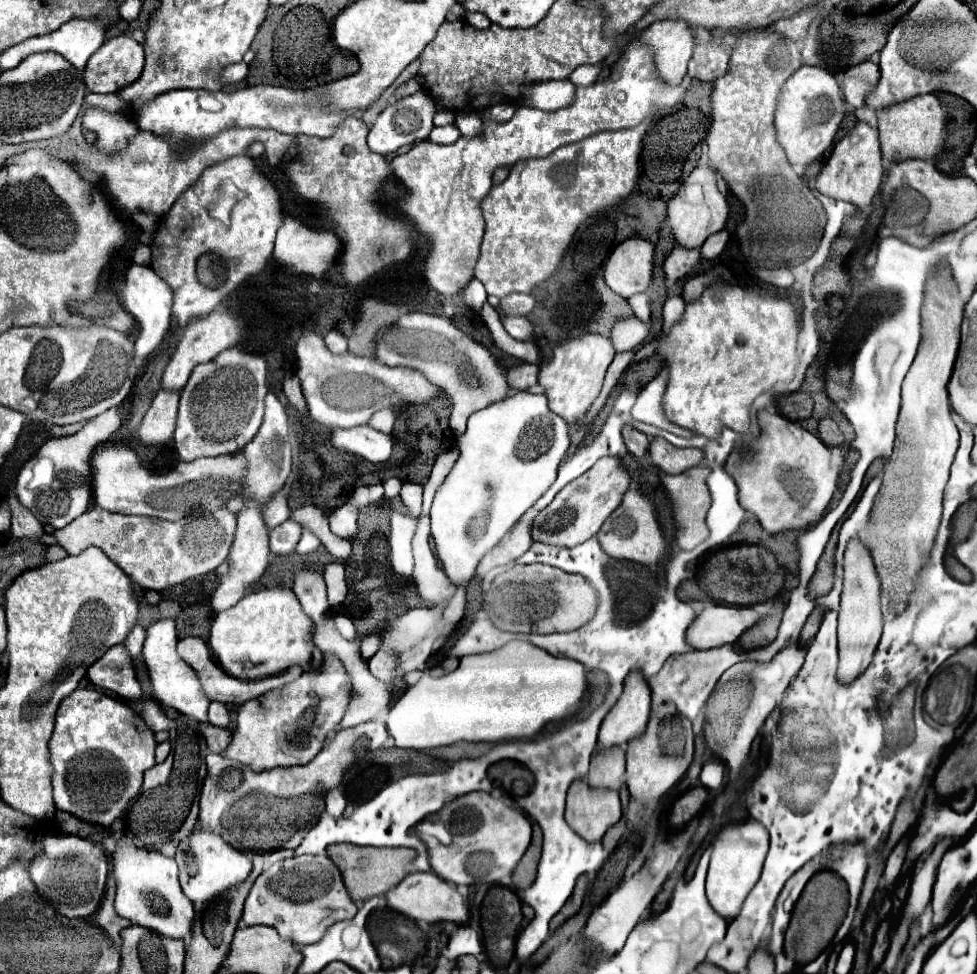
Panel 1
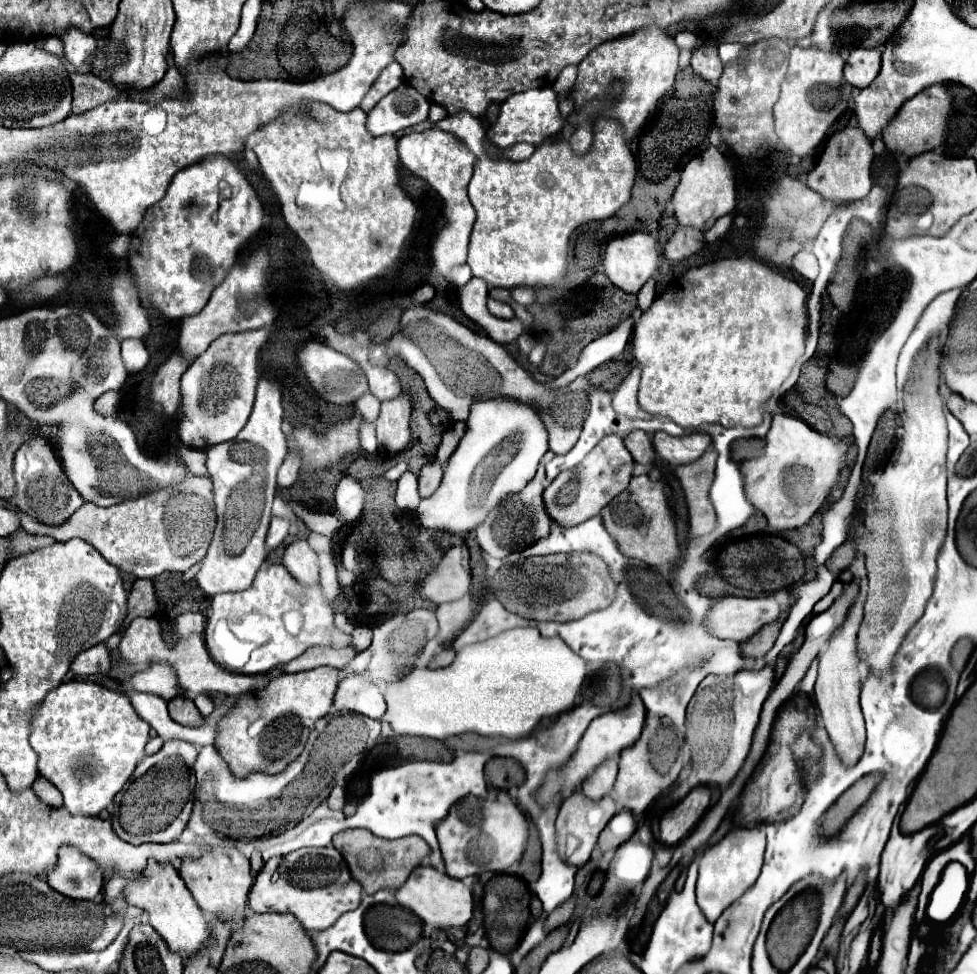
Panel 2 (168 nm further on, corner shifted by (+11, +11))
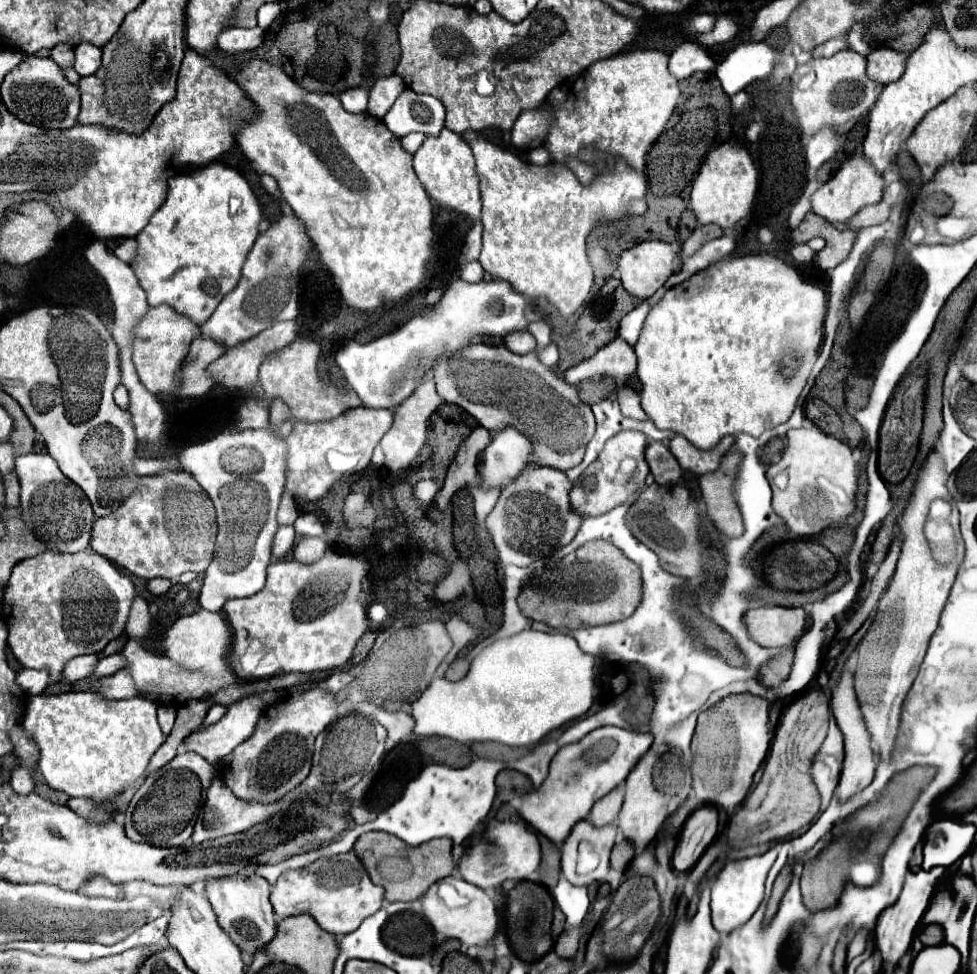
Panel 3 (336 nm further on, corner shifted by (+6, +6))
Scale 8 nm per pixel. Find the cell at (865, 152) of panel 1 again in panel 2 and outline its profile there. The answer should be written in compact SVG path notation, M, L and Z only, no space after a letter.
M846 127L828 139L824 153L820 155L820 161L808 173L808 187L832 203L848 203L864 199L872 189L872 177L870 177L872 161L874 151L870 139L862 135L858 127Z

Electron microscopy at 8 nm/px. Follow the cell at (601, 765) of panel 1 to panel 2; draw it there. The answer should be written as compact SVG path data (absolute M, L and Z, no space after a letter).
M618 759L606 761L606 765L600 765L598 773L594 773L594 777L590 777L586 785L582 785L582 793L592 801L600 801L602 797L612 793L616 775L618 775Z

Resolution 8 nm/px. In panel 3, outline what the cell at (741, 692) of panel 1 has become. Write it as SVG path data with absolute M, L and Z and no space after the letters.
M751 692L725 696L701 712L691 740L691 776L699 804L707 802L723 808L739 806L753 784L753 774L767 756L771 736L769 702Z

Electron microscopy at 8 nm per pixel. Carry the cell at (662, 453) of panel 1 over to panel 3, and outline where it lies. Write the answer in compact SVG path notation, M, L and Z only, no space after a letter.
M675 436L671 438L669 450L683 470L689 470L693 474L707 474L719 466L721 456L731 450L733 442L733 436L725 436L719 440L719 446L713 446L711 450L699 450L687 438Z

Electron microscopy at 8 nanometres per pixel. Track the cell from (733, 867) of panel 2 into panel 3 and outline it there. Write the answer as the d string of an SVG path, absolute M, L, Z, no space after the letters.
M773 846L765 854L759 854L759 856L729 860L723 866L723 870L717 874L717 878L711 884L711 920L713 920L713 928L719 934L729 934L733 928L743 926L747 922L747 918L751 918L755 914L757 906L763 900L767 872L771 870L771 866L775 862L777 852L779 852L777 846Z

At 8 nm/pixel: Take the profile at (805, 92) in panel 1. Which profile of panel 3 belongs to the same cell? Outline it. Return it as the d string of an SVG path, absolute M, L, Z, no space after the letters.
M849 48L833 54L831 58L811 58L807 64L797 66L797 72L791 78L791 106L801 138L811 138L811 134L817 134L823 126L835 126L839 134L847 134L857 124L857 120L869 112L875 100L877 100L877 84L869 80L865 74L865 56Z

